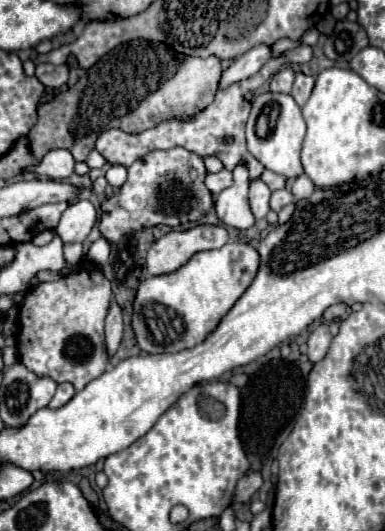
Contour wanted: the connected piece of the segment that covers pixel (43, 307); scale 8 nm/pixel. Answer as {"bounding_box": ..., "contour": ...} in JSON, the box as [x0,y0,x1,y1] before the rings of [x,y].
{"bounding_box":[19,265,111,391],"contour":[[[87,265],[83,271],[69,273],[53,283],[39,283],[37,287],[31,287],[21,303],[19,309],[19,361],[37,375],[47,375],[57,383],[69,381],[77,391],[83,389],[89,381],[97,379],[109,359],[105,349],[105,337],[103,337],[103,325],[105,317],[111,305],[111,283],[105,279],[103,271]]]}

